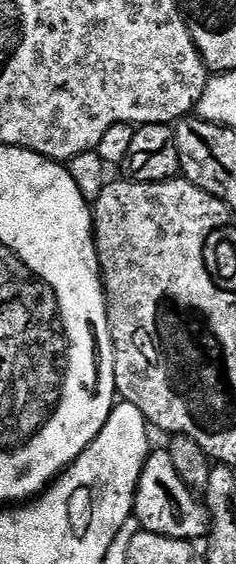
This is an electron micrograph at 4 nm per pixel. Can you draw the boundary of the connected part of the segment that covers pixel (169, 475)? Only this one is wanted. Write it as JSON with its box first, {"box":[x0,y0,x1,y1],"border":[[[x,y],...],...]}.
{"box":[133,450,210,540],"border":[[[151,450],[136,485],[133,516],[138,519],[141,530],[173,539],[205,540],[210,533],[210,512],[205,502],[194,495],[197,494],[192,488],[180,481],[180,473],[176,473],[176,465],[172,465],[169,450]]]}

